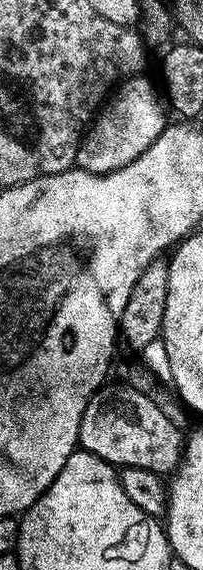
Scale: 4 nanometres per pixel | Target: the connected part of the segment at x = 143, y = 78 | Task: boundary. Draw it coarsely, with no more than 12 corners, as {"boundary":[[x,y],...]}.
{"boundary":[[141,73],[96,116],[79,163],[106,175],[131,165],[170,126]]}

